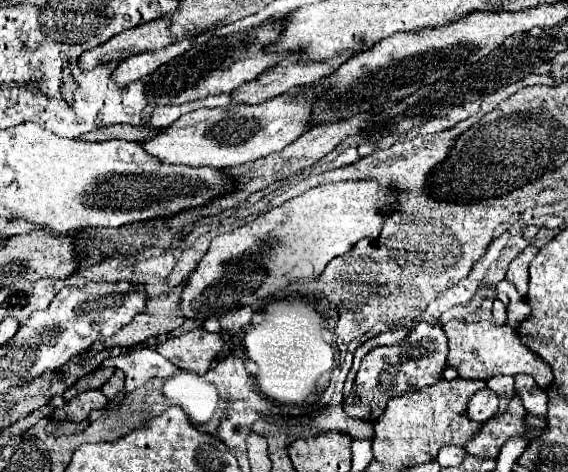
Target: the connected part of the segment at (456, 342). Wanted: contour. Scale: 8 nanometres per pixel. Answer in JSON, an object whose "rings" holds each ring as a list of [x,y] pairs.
{"rings":[[[450,320],[444,326],[444,334],[448,338],[448,360],[446,366],[454,368],[460,378],[466,380],[488,380],[496,374],[530,374],[536,384],[544,390],[552,386],[552,368],[540,360],[530,348],[524,348],[520,344],[520,338],[516,336],[516,330],[510,326],[496,326],[494,322],[460,322]]]}

